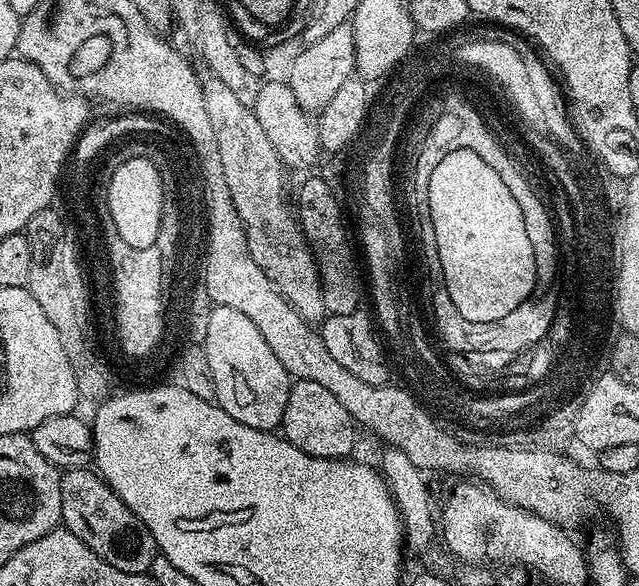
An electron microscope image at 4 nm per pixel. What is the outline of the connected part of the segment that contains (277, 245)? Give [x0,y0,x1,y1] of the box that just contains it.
[197,66,326,324]

